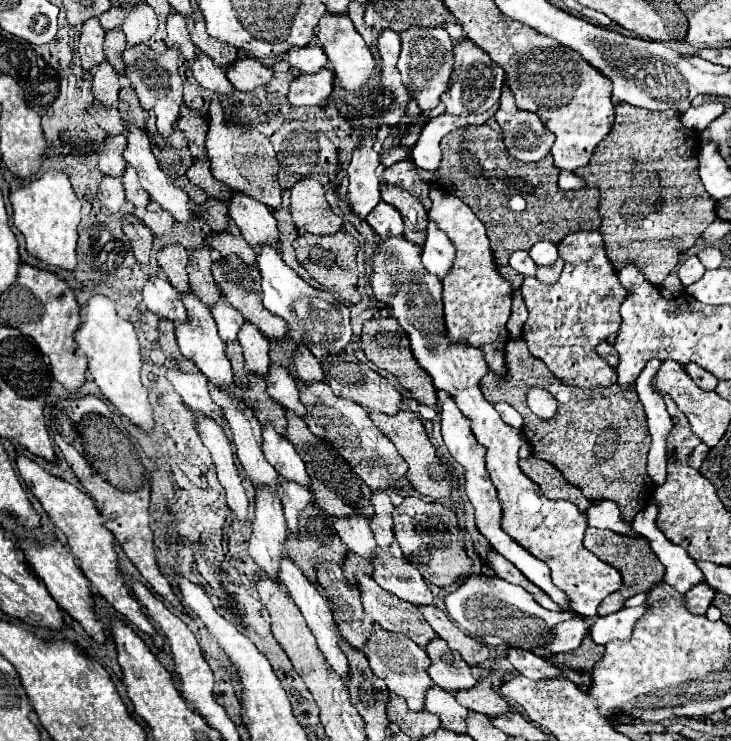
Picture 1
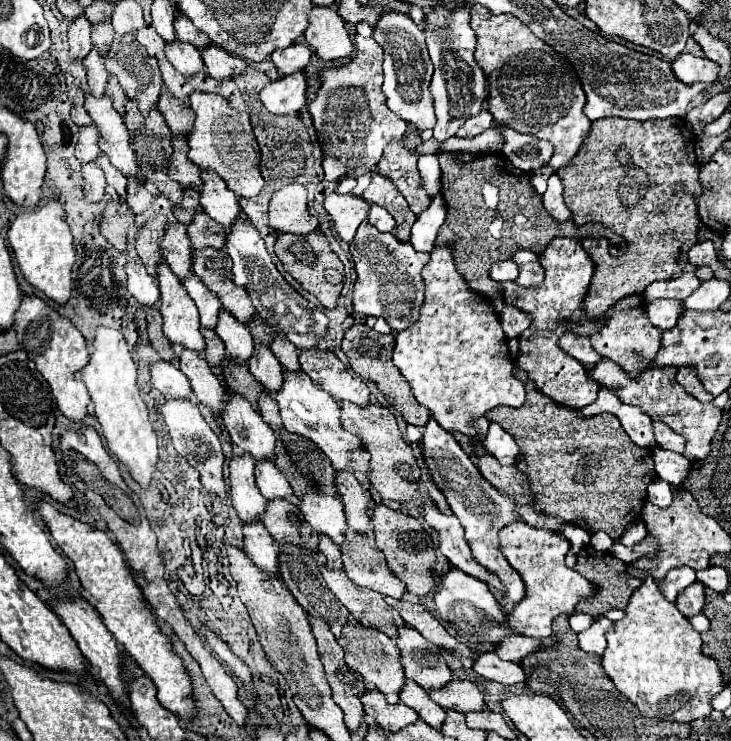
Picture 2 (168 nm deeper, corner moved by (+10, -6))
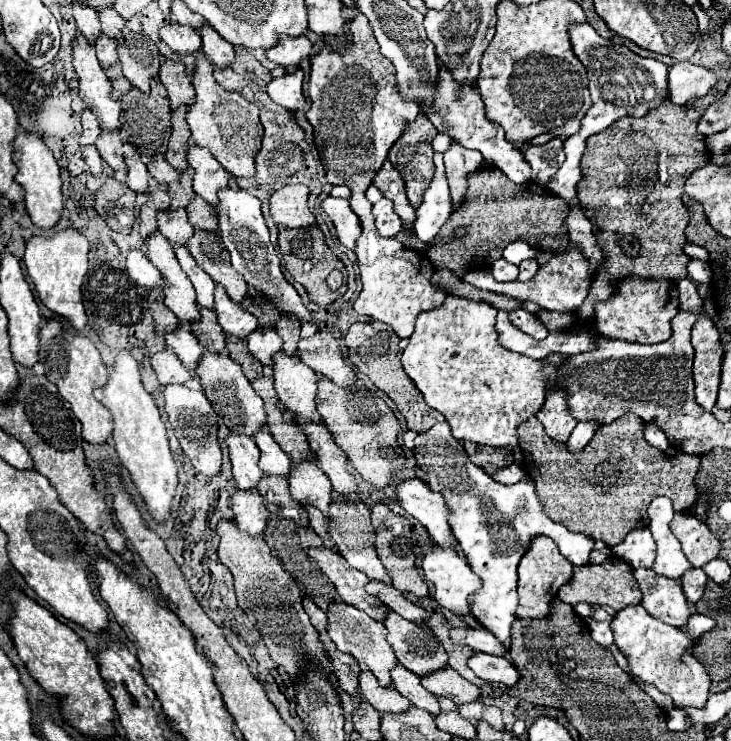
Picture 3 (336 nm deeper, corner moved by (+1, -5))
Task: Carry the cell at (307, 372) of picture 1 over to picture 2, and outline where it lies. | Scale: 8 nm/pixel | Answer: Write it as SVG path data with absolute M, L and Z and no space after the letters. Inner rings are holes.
M278 335L278 337L270 343L270 349L274 351L274 355L278 357L278 361L282 363L284 369L288 369L288 371L300 371L298 351L296 351L296 347L294 347L284 335Z

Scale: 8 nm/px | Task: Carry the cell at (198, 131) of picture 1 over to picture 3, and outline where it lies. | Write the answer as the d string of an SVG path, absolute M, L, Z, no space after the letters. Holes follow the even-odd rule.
M163 62L161 70L159 70L159 80L167 88L173 110L177 110L179 104L191 106L195 102L195 90L193 90L187 70L181 62Z

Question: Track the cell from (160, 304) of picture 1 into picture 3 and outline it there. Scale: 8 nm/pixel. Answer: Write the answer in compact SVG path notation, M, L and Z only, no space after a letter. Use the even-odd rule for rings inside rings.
M133 250L127 256L127 272L129 276L143 288L163 288L163 278L159 270L149 262L149 258L141 250Z

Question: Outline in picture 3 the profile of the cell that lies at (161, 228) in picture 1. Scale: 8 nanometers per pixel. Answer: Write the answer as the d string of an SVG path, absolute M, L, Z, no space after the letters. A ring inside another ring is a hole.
M135 154L131 158L127 158L127 168L129 168L129 176L127 176L127 186L137 192L137 194L147 194L149 192L149 186L151 186L151 174L147 170L147 166L143 164L141 156Z

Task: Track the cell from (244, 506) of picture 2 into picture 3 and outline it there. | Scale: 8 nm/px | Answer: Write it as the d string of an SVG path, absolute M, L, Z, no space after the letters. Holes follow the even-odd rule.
M229 434L229 456L233 464L233 478L239 490L255 490L263 472L259 468L259 448L255 446L253 438Z

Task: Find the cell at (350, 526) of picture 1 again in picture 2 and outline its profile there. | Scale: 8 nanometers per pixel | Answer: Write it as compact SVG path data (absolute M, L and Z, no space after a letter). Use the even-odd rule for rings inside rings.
M306 493L298 501L298 509L316 531L328 535L336 545L344 543L342 529L346 527L346 515L340 499L326 493Z

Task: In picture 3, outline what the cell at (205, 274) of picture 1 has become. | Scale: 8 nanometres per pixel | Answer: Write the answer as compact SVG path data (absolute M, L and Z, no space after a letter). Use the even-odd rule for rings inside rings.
M183 208L159 212L157 224L159 224L159 232L171 242L171 246L187 246L187 240L195 232L187 220L187 212Z

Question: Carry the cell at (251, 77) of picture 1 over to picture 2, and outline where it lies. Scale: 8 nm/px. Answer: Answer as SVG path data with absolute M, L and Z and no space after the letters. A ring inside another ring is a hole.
M210 43L210 47L202 49L202 59L204 59L204 67L206 67L208 75L214 79L230 79L236 73L242 73L248 65L242 57L230 55L224 49L216 47L214 43Z

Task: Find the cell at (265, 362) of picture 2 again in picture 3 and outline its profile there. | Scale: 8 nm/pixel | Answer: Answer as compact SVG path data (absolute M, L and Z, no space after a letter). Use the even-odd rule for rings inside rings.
M259 328L255 330L255 334L251 334L251 338L247 338L249 344L249 352L263 364L273 368L273 354L277 354L283 346L281 338L277 336L277 332L273 328Z

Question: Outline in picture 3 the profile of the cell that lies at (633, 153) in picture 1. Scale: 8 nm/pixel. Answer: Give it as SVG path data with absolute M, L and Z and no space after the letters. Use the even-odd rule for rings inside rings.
M665 102L643 118L625 116L613 126L587 138L581 158L583 178L577 196L595 228L603 252L599 274L595 274L587 300L577 310L579 320L593 322L595 304L609 300L627 278L671 280L687 276L689 256L683 252L689 212L683 204L683 182L691 172L709 162L705 136L697 132L699 112L695 108ZM621 236L633 236L633 254L625 254Z

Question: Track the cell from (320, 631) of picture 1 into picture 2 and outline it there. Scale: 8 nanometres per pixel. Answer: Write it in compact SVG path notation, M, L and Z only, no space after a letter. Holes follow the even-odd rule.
M244 523L244 553L268 573L278 571L278 545L270 537L270 533L262 527L262 523Z

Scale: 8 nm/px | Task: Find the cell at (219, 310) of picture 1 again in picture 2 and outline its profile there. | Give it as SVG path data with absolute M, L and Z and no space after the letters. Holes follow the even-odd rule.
M188 275L182 281L184 289L188 291L188 295L192 297L192 301L196 303L198 311L200 311L200 323L206 329L214 329L218 323L218 311L220 311L220 299L218 295L214 295L198 277Z

